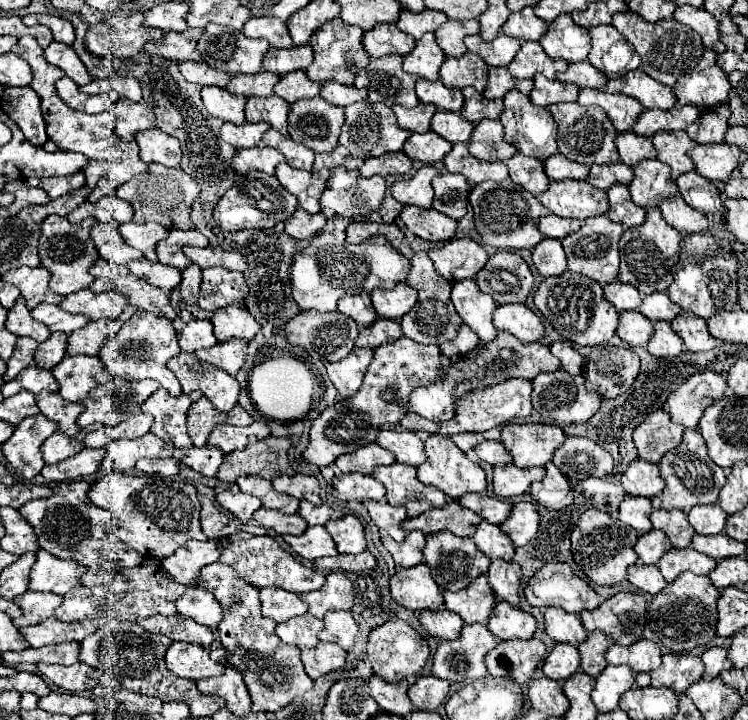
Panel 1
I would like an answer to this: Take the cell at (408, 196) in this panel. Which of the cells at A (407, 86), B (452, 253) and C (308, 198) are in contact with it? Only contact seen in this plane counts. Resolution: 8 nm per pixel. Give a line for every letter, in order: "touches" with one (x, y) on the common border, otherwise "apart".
A: apart
B: apart
C: apart

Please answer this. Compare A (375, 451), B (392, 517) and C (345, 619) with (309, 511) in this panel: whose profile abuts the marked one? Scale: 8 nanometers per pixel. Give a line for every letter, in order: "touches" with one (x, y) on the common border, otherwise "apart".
A: apart
B: apart
C: apart

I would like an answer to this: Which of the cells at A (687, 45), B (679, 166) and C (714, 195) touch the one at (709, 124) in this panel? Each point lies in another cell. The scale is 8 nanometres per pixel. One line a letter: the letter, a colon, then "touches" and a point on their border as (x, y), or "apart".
A: apart
B: touches (690, 137)
C: apart

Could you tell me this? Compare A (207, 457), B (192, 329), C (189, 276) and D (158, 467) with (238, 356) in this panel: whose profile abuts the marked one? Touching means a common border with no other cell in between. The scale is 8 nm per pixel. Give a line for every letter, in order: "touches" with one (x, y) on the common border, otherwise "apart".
A: apart
B: touches (206, 347)
C: apart
D: apart

